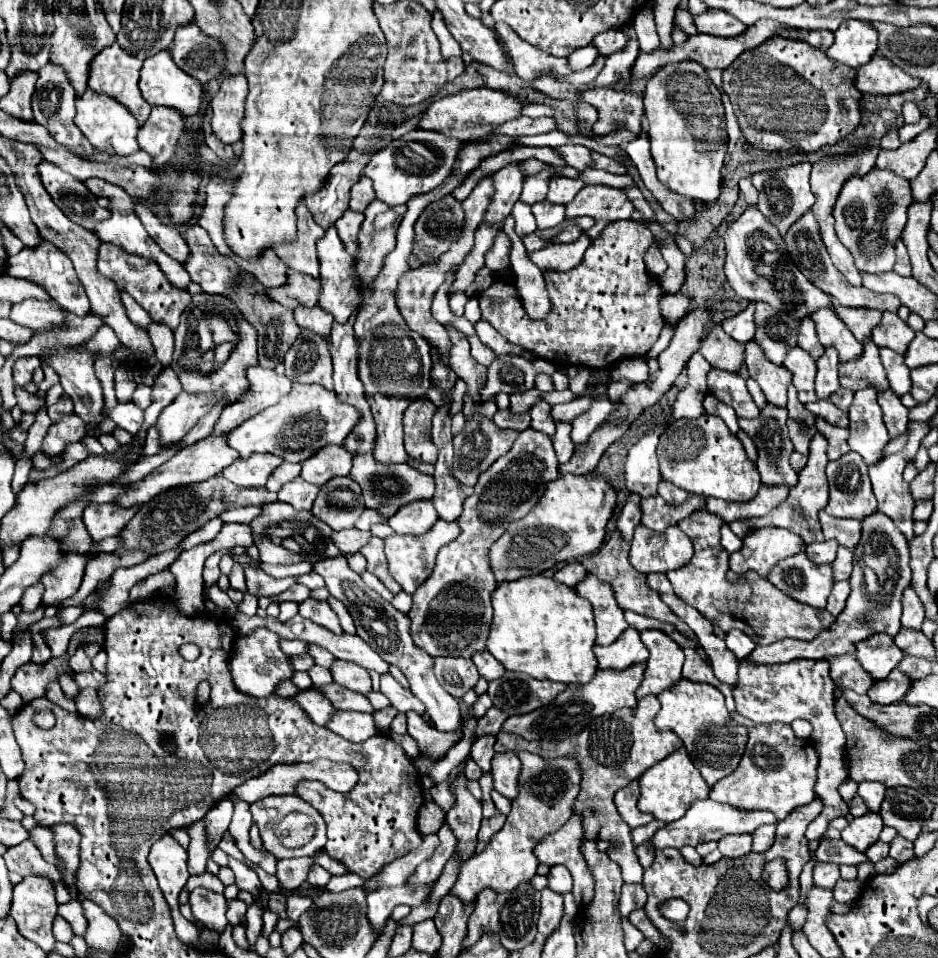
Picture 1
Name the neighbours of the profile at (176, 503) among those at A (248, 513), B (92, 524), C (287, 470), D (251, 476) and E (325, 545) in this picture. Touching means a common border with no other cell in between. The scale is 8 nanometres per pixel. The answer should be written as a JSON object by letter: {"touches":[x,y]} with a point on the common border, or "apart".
{"A":{"touches":[238,507]},"B":{"touches":[131,518]},"C":{"touches":[270,490]},"D":{"touches":[240,486]},"E":{"touches":[269,502]}}

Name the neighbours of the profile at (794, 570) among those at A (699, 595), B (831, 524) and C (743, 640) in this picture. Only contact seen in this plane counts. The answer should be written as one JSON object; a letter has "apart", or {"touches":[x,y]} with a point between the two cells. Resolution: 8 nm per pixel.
{"A":{"touches":[791,596]},"B":"apart","C":"apart"}

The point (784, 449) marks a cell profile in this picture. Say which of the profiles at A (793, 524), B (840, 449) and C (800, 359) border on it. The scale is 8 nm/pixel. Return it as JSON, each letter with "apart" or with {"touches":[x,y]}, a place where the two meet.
{"A":{"touches":[796,482]},"B":"apart","C":"apart"}

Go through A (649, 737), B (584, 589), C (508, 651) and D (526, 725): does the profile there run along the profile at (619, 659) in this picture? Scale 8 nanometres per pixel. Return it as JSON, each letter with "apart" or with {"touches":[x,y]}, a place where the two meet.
{"A":"apart","B":{"touches":[611,642]},"C":{"touches":[595,656]},"D":{"touches":[621,670]}}

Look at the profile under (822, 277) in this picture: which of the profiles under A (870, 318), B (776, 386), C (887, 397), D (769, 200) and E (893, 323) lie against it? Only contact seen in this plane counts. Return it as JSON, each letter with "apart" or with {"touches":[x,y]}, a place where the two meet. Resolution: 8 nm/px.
{"A":{"touches":[855,306]},"B":"apart","C":"apart","D":{"touches":[796,220]},"E":{"touches":[889,310]}}

